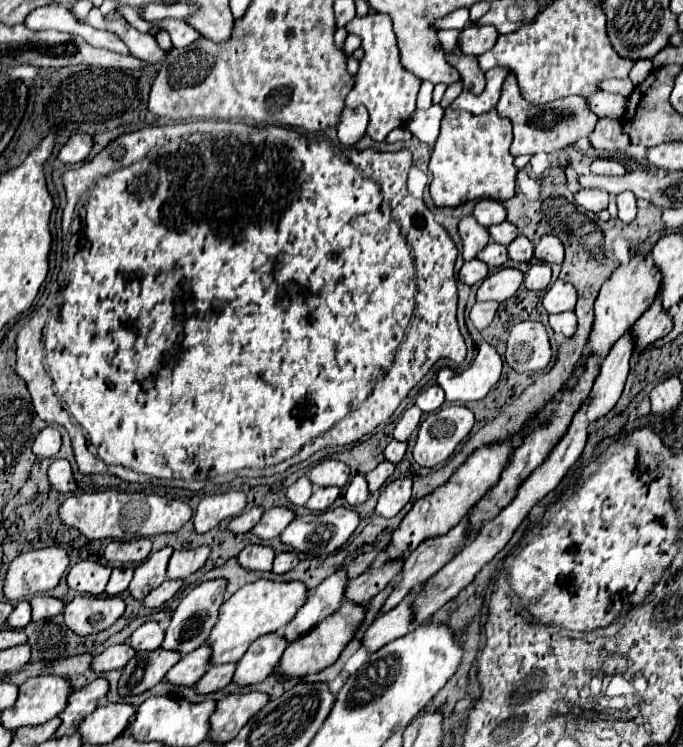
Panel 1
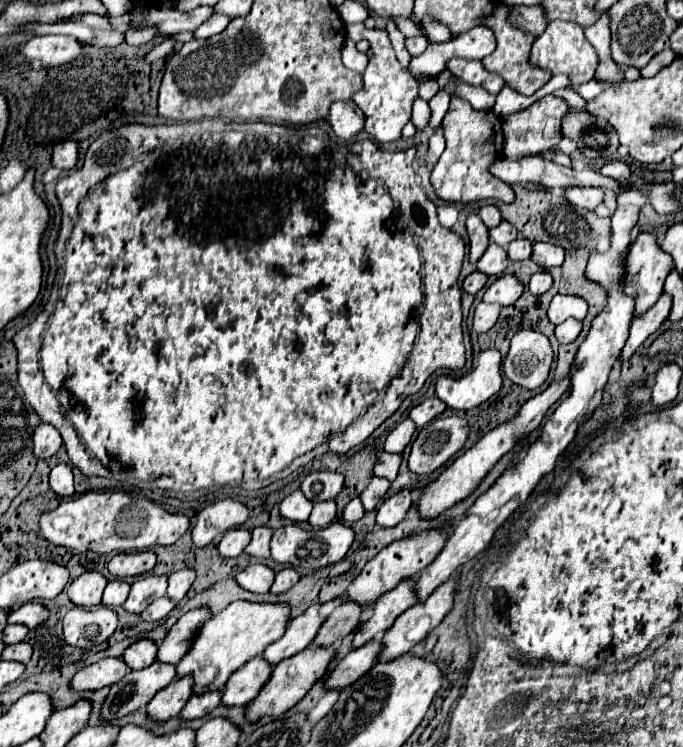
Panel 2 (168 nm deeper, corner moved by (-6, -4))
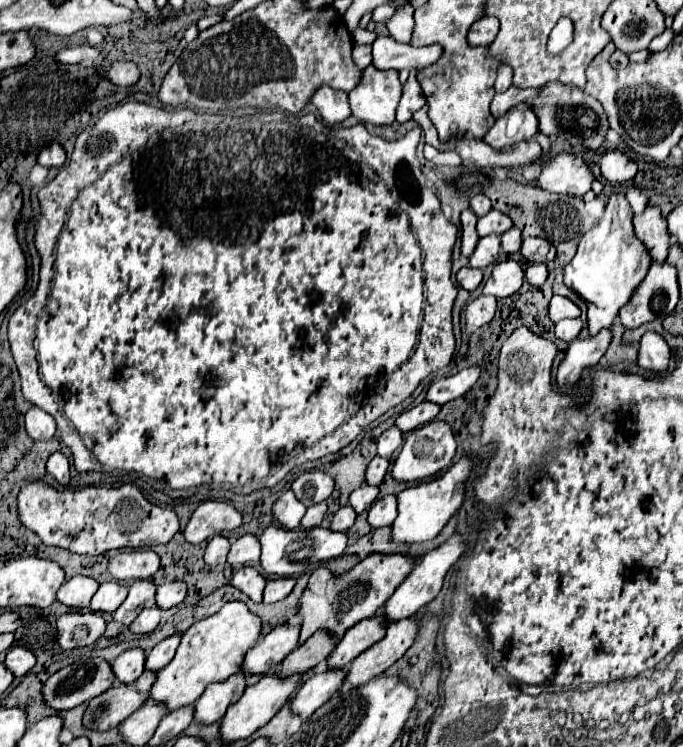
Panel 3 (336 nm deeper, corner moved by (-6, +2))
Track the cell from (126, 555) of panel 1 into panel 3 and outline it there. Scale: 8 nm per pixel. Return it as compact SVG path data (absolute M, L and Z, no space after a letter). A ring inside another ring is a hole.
M152 550L116 552L108 562L108 572L116 580L144 580L156 574L160 558Z

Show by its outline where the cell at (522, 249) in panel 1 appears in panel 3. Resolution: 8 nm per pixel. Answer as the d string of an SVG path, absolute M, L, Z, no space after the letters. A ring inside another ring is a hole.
M510 228L508 232L502 234L502 250L506 254L520 252L520 246L522 246L522 234L518 232L518 228Z

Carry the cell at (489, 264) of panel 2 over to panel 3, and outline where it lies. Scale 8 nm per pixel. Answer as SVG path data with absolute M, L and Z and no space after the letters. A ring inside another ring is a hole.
M490 234L480 238L474 254L470 256L470 266L484 270L486 266L498 262L498 258L500 258L500 236Z

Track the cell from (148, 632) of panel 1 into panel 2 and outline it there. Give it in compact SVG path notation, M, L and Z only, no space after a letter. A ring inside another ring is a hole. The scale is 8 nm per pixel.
M138 640L134 642L132 646L126 648L122 660L126 662L126 666L132 670L140 670L140 668L146 668L150 666L154 660L156 660L156 642L152 640Z

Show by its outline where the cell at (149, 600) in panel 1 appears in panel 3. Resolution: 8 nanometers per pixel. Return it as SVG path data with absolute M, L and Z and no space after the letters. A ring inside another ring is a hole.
M152 606L152 608L144 608L138 618L130 624L130 630L136 634L150 634L156 630L156 626L160 624L160 616L162 616L162 608Z

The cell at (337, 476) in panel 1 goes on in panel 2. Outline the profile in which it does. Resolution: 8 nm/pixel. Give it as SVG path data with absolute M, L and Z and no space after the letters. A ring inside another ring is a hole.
M312 472L302 480L302 494L312 502L334 500L342 490L344 478L340 472Z

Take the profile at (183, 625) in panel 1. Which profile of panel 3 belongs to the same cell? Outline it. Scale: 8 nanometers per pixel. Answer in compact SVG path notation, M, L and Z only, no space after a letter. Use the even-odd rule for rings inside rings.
M176 632L174 636L168 636L164 638L162 642L158 642L146 656L146 668L148 670L160 670L164 668L172 658L174 658L174 652L178 648L178 642L180 642L180 636L182 632Z

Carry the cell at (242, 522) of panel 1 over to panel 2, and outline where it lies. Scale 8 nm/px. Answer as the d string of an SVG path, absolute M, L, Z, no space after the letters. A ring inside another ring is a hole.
M244 528L228 530L218 544L218 554L222 558L236 558L244 552L248 542L250 542L250 532L248 530L244 530Z

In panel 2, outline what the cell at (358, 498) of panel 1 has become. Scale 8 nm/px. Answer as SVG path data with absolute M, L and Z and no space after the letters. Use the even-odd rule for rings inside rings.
M354 498L354 500L350 500L348 506L344 508L344 512L342 512L342 522L344 522L346 526L352 526L352 524L358 522L362 516L364 516L364 508L362 508L362 504L360 504L360 498Z

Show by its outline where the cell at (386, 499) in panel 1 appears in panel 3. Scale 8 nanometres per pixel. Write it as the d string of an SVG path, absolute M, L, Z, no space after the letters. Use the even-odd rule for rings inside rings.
M394 494L376 500L368 512L368 522L372 528L390 526L398 514L398 498Z

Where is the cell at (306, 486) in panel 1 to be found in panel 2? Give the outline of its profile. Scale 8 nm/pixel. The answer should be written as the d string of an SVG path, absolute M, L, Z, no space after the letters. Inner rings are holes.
M300 490L292 492L290 496L286 496L280 502L280 516L294 522L294 524L306 522L308 516L310 516L310 510L312 510L312 502L306 500Z

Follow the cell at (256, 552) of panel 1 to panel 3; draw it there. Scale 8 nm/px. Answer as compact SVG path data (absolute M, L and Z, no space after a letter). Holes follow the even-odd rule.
M246 566L238 570L232 578L232 586L238 588L240 592L248 594L254 602L262 602L262 592L266 586L266 578L252 566Z

